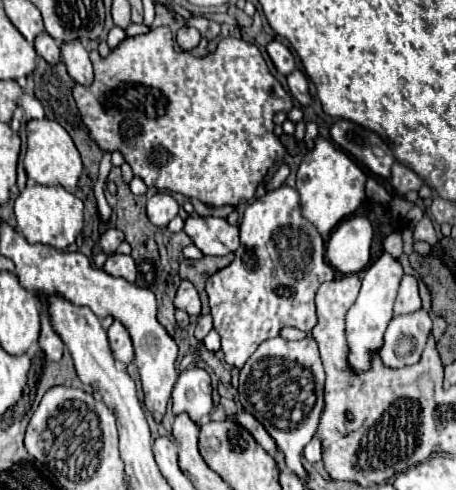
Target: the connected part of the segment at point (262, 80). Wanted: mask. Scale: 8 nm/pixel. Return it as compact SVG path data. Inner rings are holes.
M160 26L144 36L126 38L120 46L110 50L108 58L100 58L98 50L94 50L90 58L94 62L94 84L90 88L76 84L72 92L80 118L96 144L102 150L120 150L132 166L134 176L142 178L146 186L180 192L210 206L238 206L254 198L256 188L276 162L284 158L286 148L274 134L274 114L288 112L294 102L270 74L266 60L254 44L224 38L214 52L194 56L176 46L168 26ZM132 88L152 94L132 94Z

